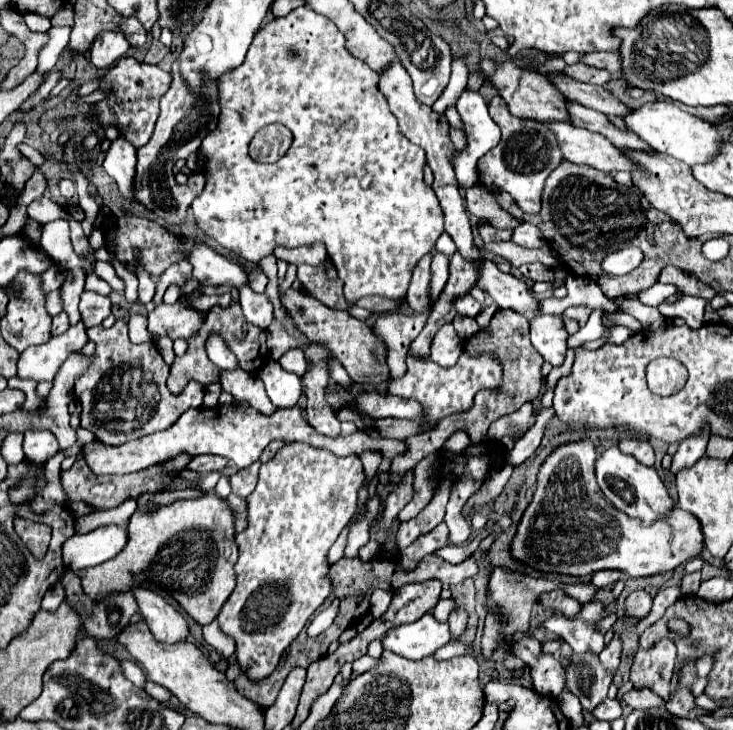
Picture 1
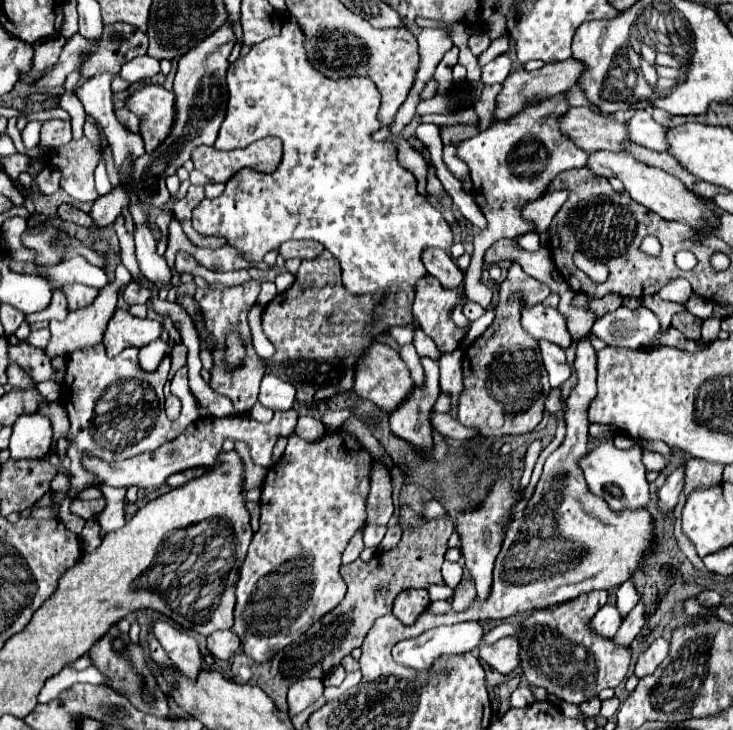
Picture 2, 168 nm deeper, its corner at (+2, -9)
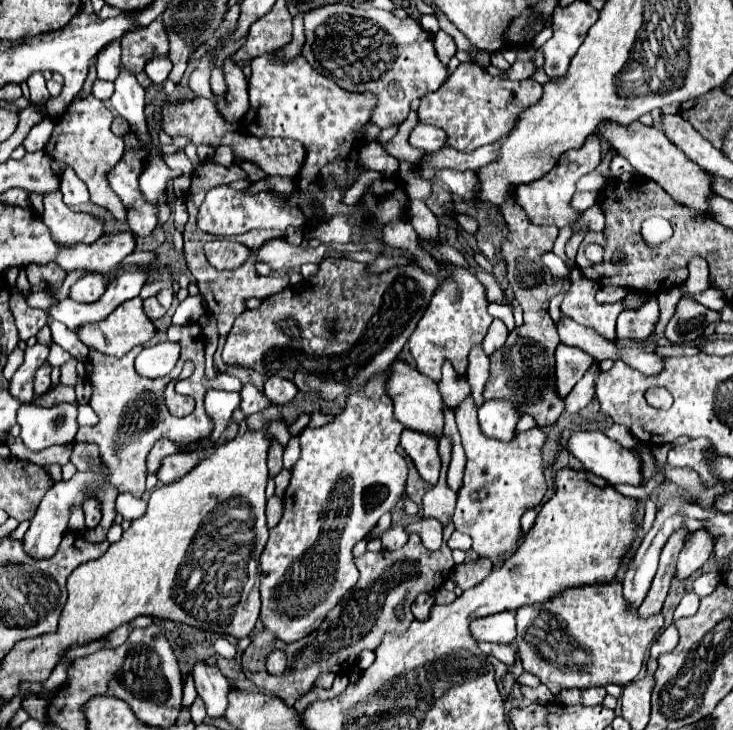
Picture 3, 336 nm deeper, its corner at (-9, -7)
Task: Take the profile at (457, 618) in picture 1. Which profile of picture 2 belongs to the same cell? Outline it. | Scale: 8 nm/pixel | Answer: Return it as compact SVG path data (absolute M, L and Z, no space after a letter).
M465 582L465 584L459 584L455 588L455 596L453 596L453 610L455 612L461 612L461 610L467 610L467 606L475 600L475 586L473 582Z

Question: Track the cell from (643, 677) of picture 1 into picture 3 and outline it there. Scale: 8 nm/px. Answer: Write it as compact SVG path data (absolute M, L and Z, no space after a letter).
M670 624L670 626L654 640L654 644L652 644L652 648L650 648L650 654L652 654L652 658L658 658L660 654L670 652L676 644L678 644L678 630L676 630L676 624Z

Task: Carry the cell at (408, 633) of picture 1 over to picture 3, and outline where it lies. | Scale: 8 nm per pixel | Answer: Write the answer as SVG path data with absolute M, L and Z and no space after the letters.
M514 612L492 614L486 618L478 618L472 622L472 636L478 642L498 642L512 644L516 638L516 620Z

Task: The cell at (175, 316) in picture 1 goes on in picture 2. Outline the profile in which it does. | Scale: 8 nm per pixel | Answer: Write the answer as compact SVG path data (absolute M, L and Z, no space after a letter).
M115 310L103 334L103 344L109 356L117 356L127 346L143 348L163 334L163 324L159 320L141 320L125 310Z

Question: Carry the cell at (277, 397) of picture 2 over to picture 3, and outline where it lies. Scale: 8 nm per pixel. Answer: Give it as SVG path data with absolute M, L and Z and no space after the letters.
M268 376L264 382L264 394L276 404L276 406L286 406L294 400L298 388L294 382L280 378L280 376Z

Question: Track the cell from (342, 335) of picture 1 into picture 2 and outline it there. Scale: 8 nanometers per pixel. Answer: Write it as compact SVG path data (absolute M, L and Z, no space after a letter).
M373 342L365 350L365 354L361 354L361 358L357 360L353 392L359 398L375 402L385 412L393 412L409 396L411 390L413 390L413 380L409 376L409 370L407 370L405 362L399 358L399 354L391 346L387 346L383 342Z

